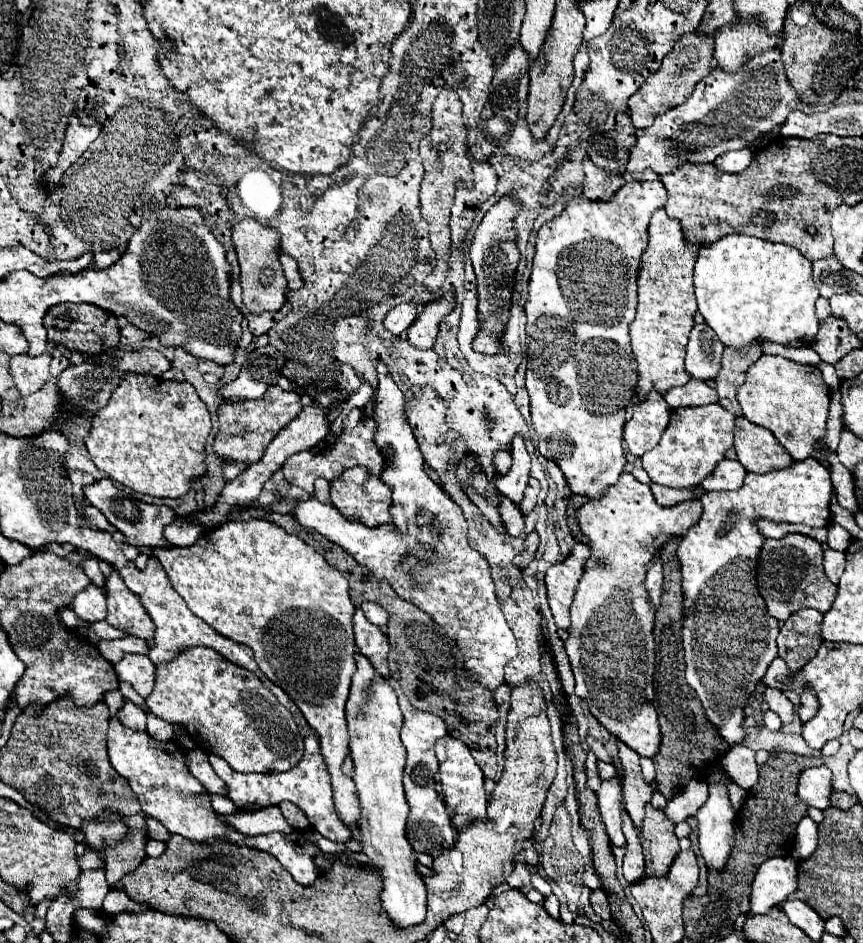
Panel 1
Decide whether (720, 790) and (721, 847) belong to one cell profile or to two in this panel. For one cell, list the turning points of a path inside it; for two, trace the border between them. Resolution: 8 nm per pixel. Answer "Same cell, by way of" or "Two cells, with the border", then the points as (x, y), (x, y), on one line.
Same cell, by way of (718, 818)

